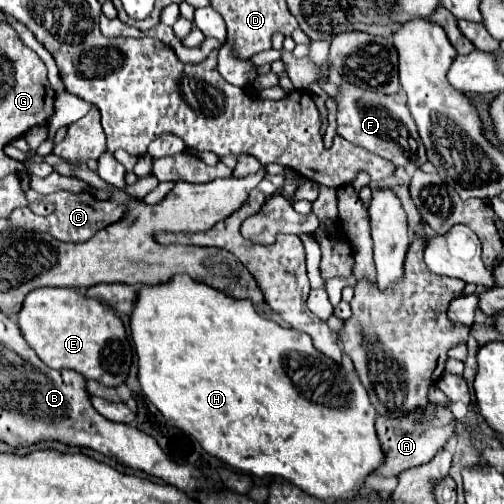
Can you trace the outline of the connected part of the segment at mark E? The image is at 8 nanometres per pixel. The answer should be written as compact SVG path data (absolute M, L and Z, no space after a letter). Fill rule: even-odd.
M68 287L34 289L18 313L18 327L26 343L52 369L72 369L108 387L116 387L128 377L132 347L124 323L98 299L80 295Z

